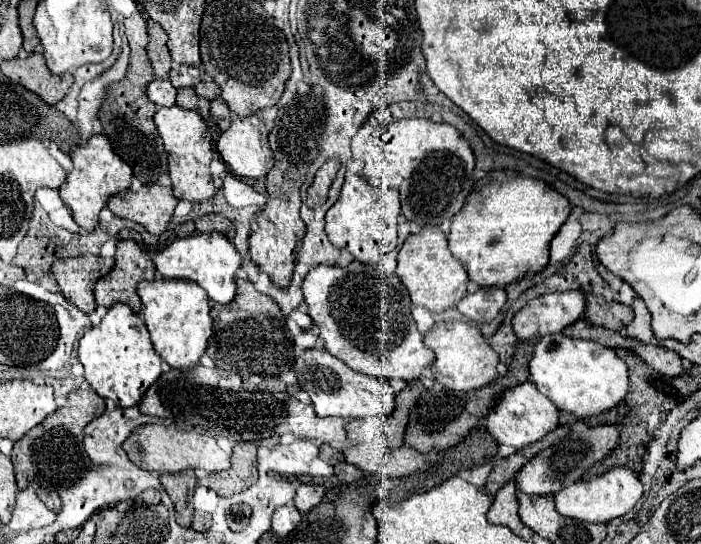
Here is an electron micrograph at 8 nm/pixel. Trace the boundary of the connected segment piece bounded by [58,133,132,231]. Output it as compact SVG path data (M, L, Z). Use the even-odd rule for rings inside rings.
M104 133L92 135L86 143L78 145L70 159L74 163L74 169L66 175L64 185L60 185L60 197L70 207L74 221L84 227L86 231L92 231L98 225L98 213L106 205L110 195L116 195L120 191L126 191L130 187L132 169L128 163L124 163L110 147L110 141Z

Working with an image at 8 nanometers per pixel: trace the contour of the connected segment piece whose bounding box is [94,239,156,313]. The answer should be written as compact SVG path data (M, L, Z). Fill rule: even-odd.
M124 239L116 243L116 263L108 275L98 279L94 287L96 303L110 307L114 303L126 303L136 313L142 303L136 293L136 285L142 279L154 279L156 267L150 255L132 239Z

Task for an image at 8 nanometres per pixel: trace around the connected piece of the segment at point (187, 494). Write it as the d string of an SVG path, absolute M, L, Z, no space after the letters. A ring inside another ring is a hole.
M188 469L184 473L166 473L162 475L162 485L168 491L170 499L176 505L176 521L182 527L190 527L192 523L192 515L194 515L194 503L192 503L192 495L196 489L196 477L194 471Z

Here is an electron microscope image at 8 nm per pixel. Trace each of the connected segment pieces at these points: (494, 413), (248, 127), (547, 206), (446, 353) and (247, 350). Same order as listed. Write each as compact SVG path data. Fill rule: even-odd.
M530 381L506 389L502 393L502 397L498 399L498 403L494 405L494 409L486 417L488 433L498 443L510 445L514 449L522 449L526 445L536 443L548 431L552 431L556 425L558 425L558 409L556 409L556 405L550 403L546 399L546 395L540 395L540 391L536 391L536 387L532 387Z
M256 115L234 117L230 127L220 135L216 149L238 177L258 179L272 167L268 133Z
M496 171L496 177L492 177L482 189L472 191L464 201L464 207L452 217L448 247L452 255L464 263L472 281L482 287L506 287L518 277L542 271L546 267L550 241L570 215L570 209L570 201L542 179L524 177L516 171Z
M440 321L424 335L424 345L430 347L436 355L436 359L432 363L434 379L450 391L480 389L480 387L492 383L498 375L496 373L498 355L484 341L478 327L472 325L472 323L466 323L466 321Z
M238 279L238 291L232 303L228 305L212 305L210 311L214 319L214 333L208 341L206 353L214 359L216 367L238 373L240 377L258 375L280 375L288 371L294 363L294 341L286 319L280 307L264 293L256 291L256 287L246 281Z

